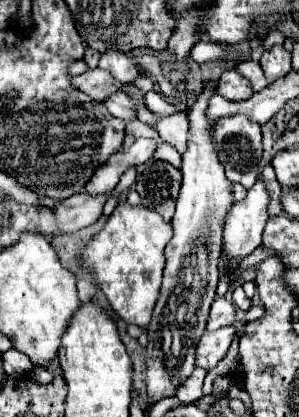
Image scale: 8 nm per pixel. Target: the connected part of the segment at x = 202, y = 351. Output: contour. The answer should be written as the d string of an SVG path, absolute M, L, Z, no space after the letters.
M223 327L219 331L205 331L205 335L197 343L195 351L195 365L211 371L225 355L231 345L231 339L235 335L235 327Z

